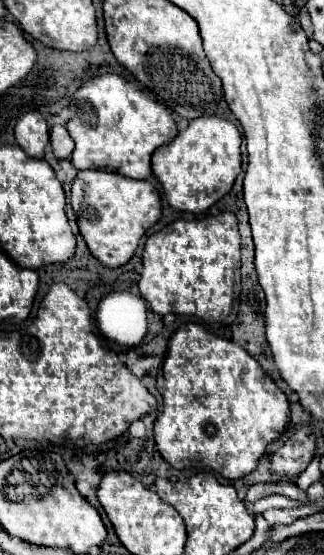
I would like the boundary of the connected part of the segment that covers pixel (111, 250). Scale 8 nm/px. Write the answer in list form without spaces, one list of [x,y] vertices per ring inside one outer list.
[[[107,170],[79,172],[71,186],[71,206],[89,252],[107,268],[127,264],[141,236],[161,218],[161,196],[151,182],[133,180]]]

